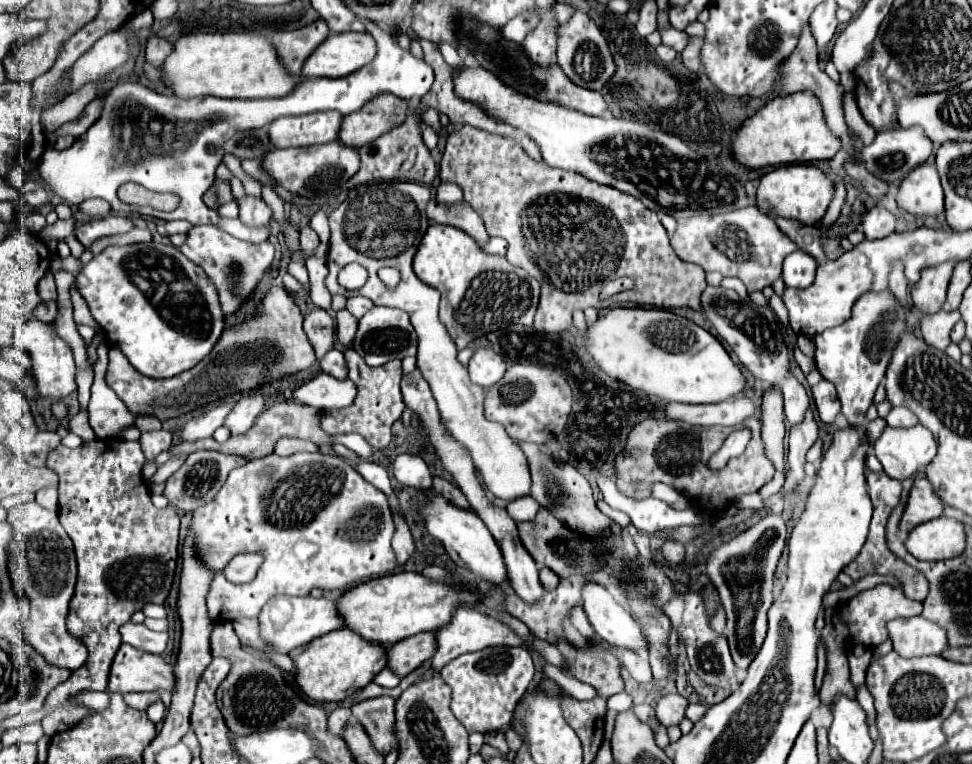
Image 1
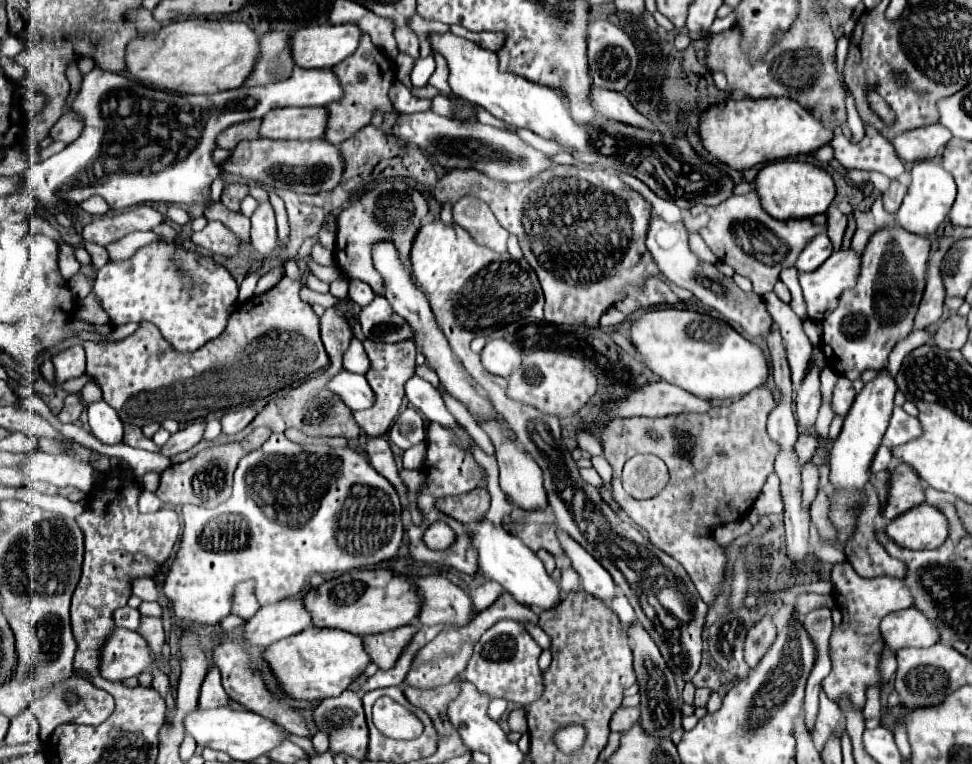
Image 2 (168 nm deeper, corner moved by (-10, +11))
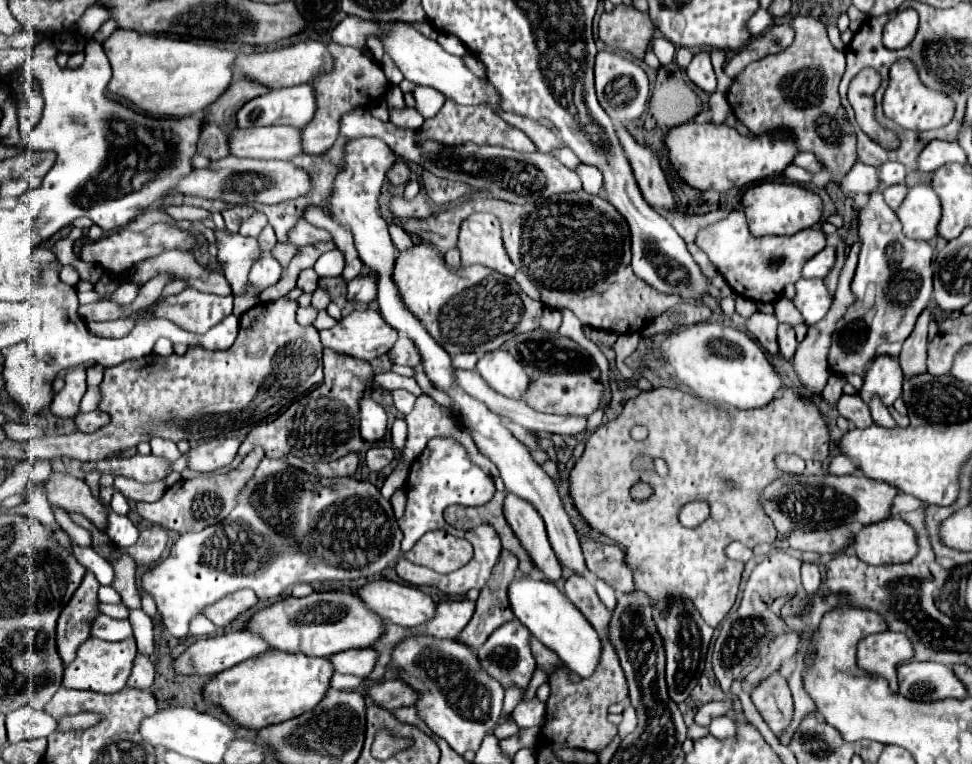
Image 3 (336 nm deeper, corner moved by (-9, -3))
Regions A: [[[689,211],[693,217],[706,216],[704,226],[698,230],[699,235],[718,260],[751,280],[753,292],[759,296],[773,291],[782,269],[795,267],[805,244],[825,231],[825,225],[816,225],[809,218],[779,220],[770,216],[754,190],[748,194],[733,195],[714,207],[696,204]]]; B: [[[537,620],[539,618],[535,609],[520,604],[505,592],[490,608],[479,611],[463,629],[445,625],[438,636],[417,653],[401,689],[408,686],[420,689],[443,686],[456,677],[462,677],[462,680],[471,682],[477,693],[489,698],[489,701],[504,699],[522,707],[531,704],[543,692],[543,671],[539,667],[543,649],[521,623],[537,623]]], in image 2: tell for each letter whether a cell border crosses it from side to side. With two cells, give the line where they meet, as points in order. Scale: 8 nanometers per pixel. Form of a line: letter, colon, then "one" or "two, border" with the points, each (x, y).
A: one
B: two, border (520, 623), (516, 619), (508, 618), (496, 621), (473, 646), (462, 670), (462, 676)

